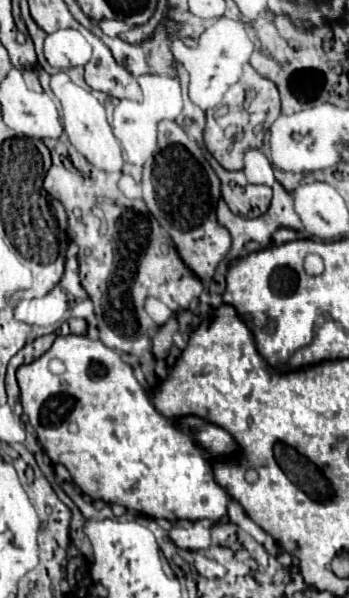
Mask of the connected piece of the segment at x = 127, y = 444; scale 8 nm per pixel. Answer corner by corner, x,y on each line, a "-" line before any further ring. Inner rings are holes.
58,336
52,348
36,362
20,366
16,378
24,414
34,426
36,436
40,436
44,452
54,464
66,466
76,486
90,498
104,500
106,504
122,504
128,510
166,520
206,518
218,522
226,516
228,494
216,484
208,460
236,452
234,438
220,426
200,418
198,426
174,428
174,424
154,408
142,384
136,380
132,366
126,364
116,350
88,336
-
70,424
78,424
78,432
70,432

